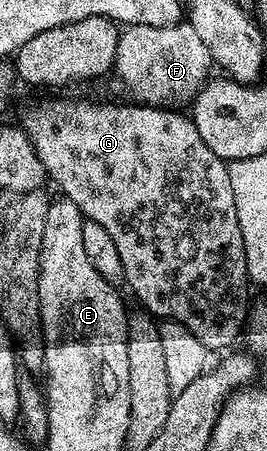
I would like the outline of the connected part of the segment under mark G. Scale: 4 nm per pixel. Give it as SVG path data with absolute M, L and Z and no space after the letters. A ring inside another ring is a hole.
M51 99L44 107L31 107L27 116L21 120L21 126L31 138L33 149L37 149L37 157L41 157L41 165L45 165L50 182L60 187L62 194L82 213L84 220L101 225L109 237L113 237L113 245L117 245L117 253L121 256L121 267L126 286L131 286L133 294L139 298L138 306L152 317L163 321L179 323L201 345L205 345L208 352L222 352L231 349L235 338L242 336L245 324L249 318L249 302L247 303L247 287L249 276L247 273L247 258L245 257L245 241L241 237L241 225L237 221L237 205L233 201L233 185L229 181L229 166L205 141L201 141L201 133L197 133L197 125L190 114L179 109L165 107L149 107L135 101L127 103L74 103L71 99Z

